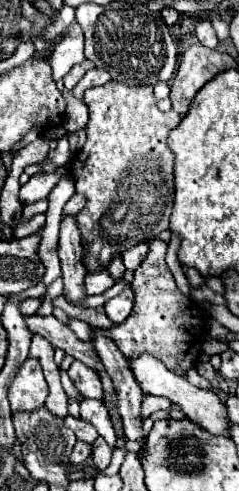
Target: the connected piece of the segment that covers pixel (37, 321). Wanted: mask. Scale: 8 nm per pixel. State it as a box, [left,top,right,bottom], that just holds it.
[25,315,101,371]

